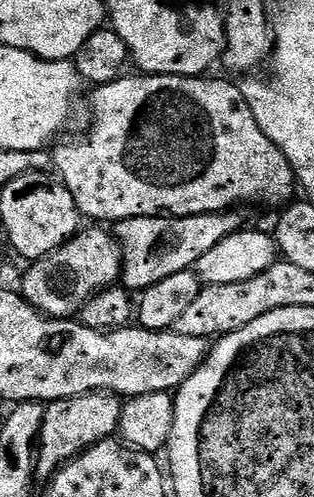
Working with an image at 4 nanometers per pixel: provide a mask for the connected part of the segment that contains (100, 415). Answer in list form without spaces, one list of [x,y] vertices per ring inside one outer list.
[[[89,391],[67,399],[51,399],[45,404],[46,413],[36,444],[36,475],[49,481],[65,463],[82,452],[118,435],[123,400],[109,391]]]

